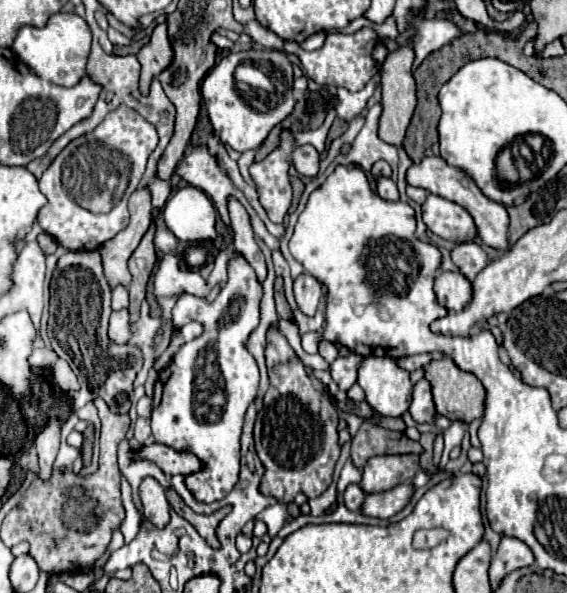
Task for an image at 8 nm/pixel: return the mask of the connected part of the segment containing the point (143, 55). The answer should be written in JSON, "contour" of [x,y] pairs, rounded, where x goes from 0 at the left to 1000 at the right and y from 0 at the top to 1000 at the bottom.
{"contour":[[[293,39],[275,42],[268,66],[261,76],[254,76],[243,86],[243,103],[250,110],[250,126],[247,126],[247,153],[250,160],[261,160],[265,153],[265,140],[272,130],[279,130],[307,99],[307,86],[296,66],[296,52],[293,52]]]}

